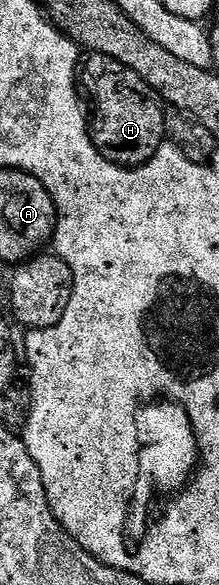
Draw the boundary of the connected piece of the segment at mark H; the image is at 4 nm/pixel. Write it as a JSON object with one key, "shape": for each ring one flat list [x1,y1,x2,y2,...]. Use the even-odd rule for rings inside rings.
{"shape":[[91,54,89,58,90,63,83,62,80,67,80,87,83,92,90,91,94,98,92,134,98,152,119,167,141,167,154,158,168,139,163,100,154,88,122,63,106,55]]}

